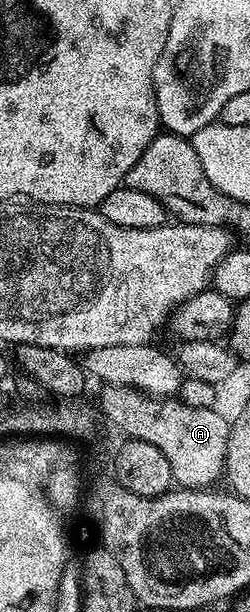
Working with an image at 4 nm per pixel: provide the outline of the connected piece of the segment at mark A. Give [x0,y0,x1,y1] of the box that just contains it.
[103,386,231,489]

